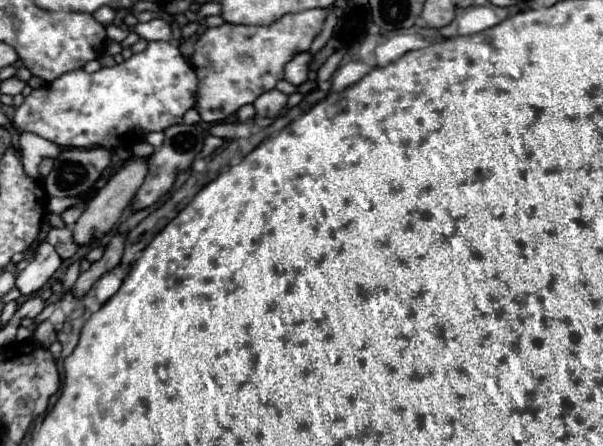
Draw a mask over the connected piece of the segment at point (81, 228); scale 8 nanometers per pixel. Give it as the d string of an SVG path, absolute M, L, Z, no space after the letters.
M130 157L120 169L116 175L112 175L108 179L108 183L88 201L86 205L86 211L80 215L80 219L76 221L76 227L74 227L74 241L78 245L88 245L92 241L98 241L102 239L108 231L112 231L122 215L122 211L130 205L130 201L134 199L136 191L140 189L144 177L148 173L148 157Z

